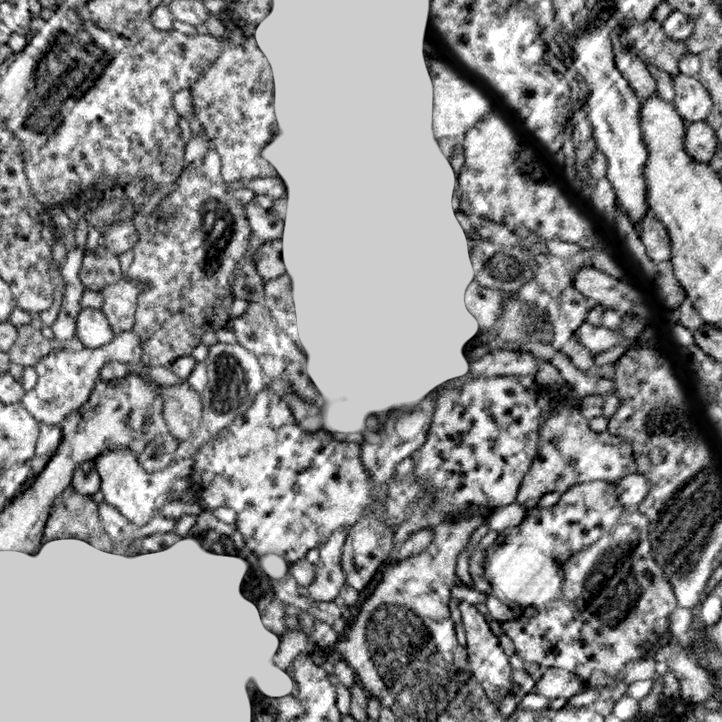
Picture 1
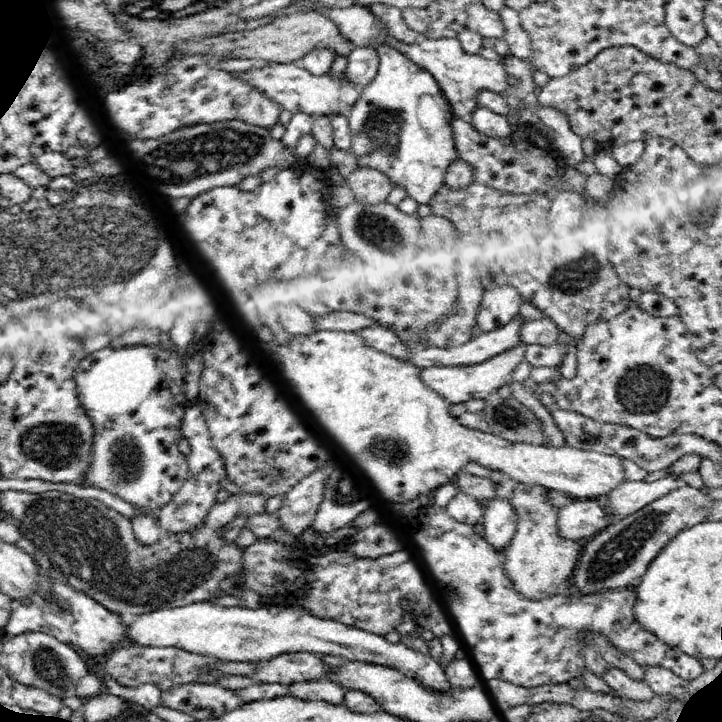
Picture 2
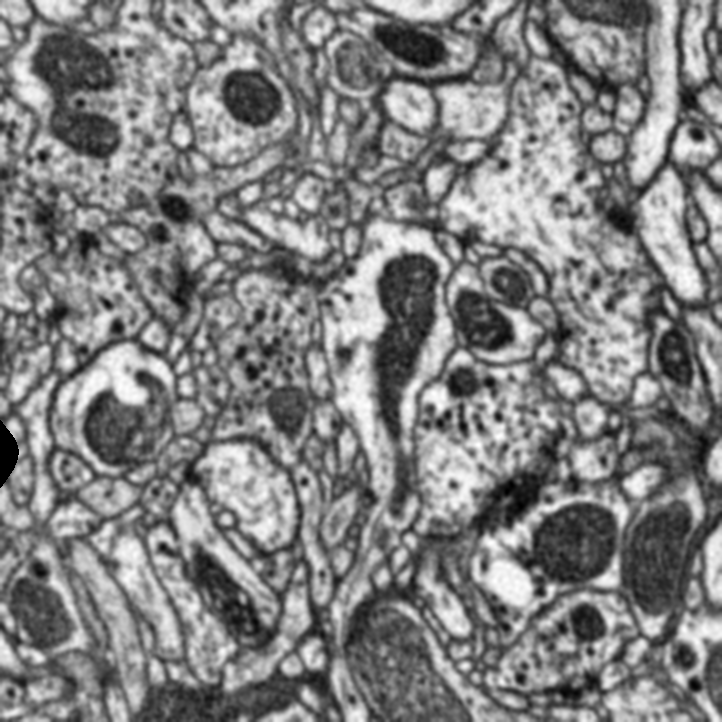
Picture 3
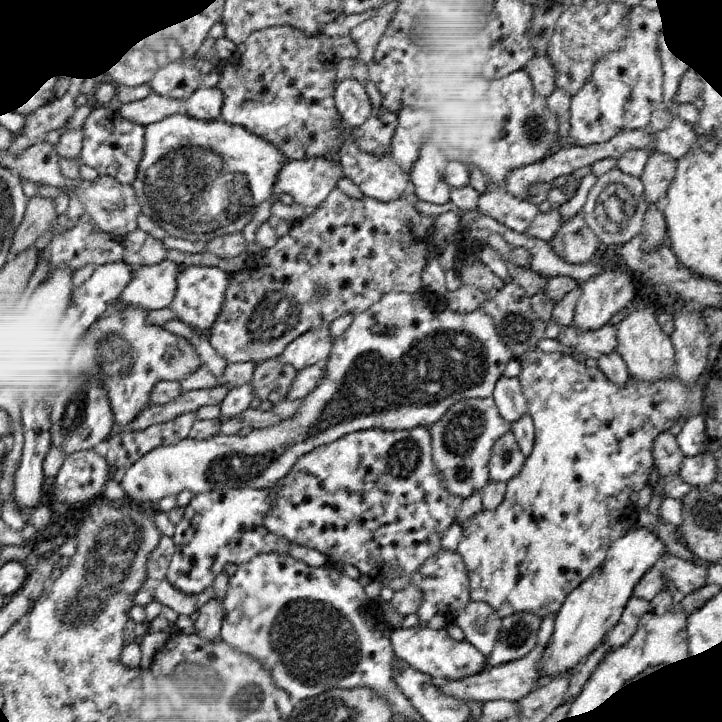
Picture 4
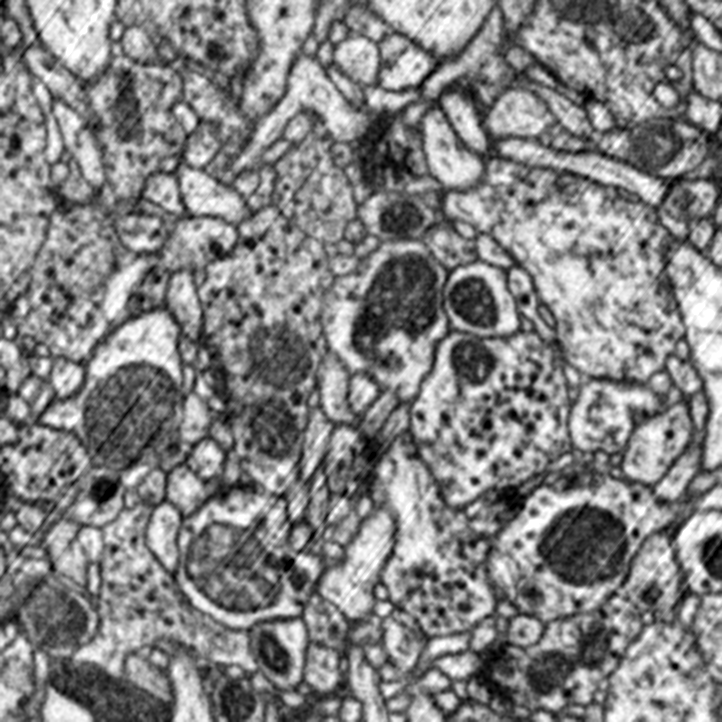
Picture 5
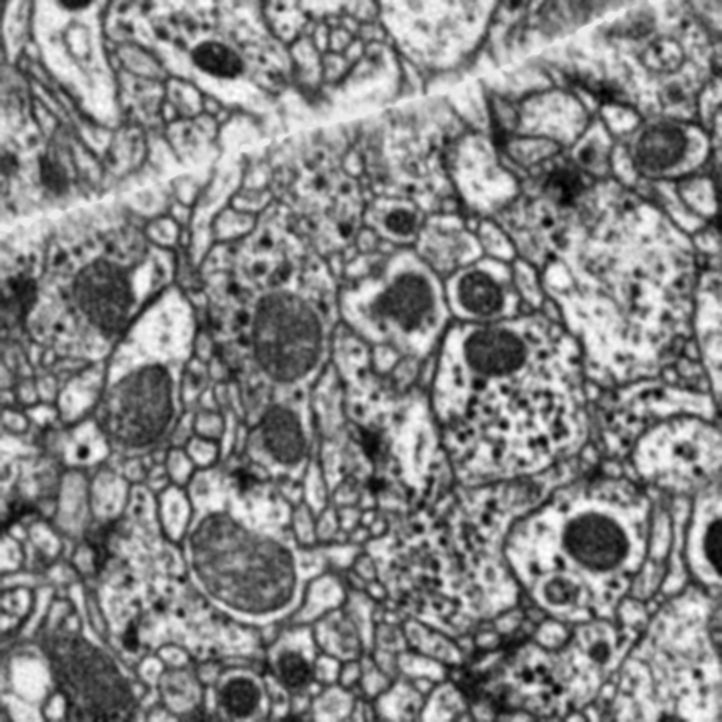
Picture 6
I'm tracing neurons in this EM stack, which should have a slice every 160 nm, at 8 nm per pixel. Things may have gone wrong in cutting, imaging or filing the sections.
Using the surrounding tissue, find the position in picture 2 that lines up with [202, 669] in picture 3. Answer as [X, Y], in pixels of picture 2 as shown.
[118, 101]

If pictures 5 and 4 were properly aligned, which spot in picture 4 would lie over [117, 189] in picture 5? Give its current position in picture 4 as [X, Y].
[386, 63]

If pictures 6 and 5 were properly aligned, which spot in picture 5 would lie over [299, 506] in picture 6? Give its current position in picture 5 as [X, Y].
[291, 509]

